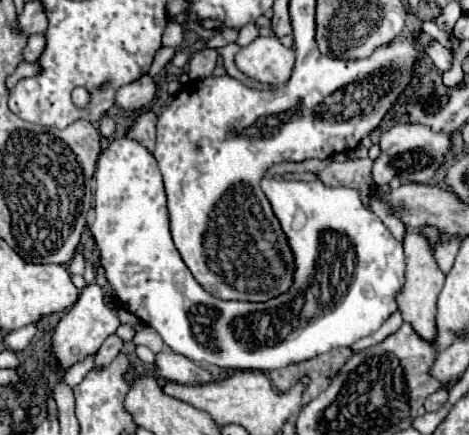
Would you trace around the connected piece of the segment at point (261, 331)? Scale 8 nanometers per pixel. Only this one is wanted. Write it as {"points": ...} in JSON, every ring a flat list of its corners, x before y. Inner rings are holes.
{"points":[[118,138,108,144,96,164,96,218,90,226,102,254,106,278,114,286,120,304,138,316,146,326,154,328,166,346,174,352,194,360,208,362,218,368,234,370,276,370,294,362,316,358,332,348,350,348,364,336,376,332,386,318,396,310,396,296,404,286,406,262,404,250,390,234,384,222,364,206,360,192,348,186,324,186,318,178,312,182,276,180,264,176,260,188,272,204,282,230,288,236,294,252,294,286,268,302,220,302,210,296,190,274,180,258,172,236,166,210,166,194,162,174,154,154,132,138]]}

